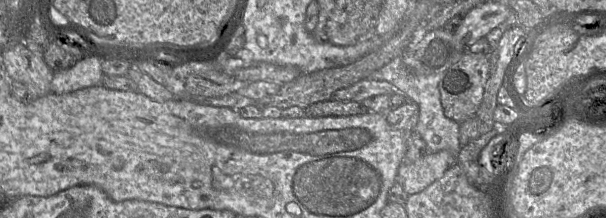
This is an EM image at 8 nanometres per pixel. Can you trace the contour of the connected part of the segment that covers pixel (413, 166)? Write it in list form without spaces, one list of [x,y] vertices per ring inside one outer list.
[[[447,150],[427,153],[415,162],[400,164],[397,182],[408,195],[416,194],[440,179],[449,167],[457,163],[456,157]]]

